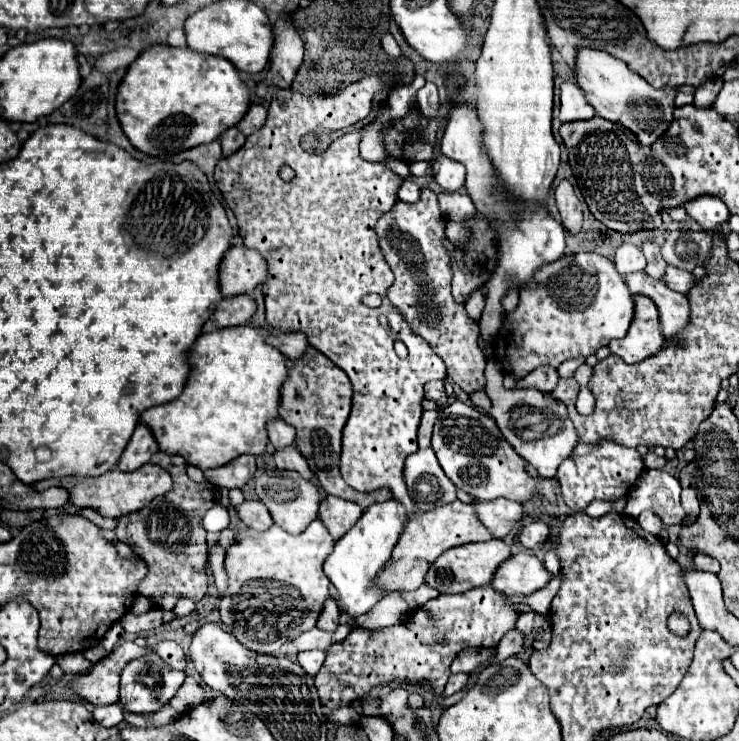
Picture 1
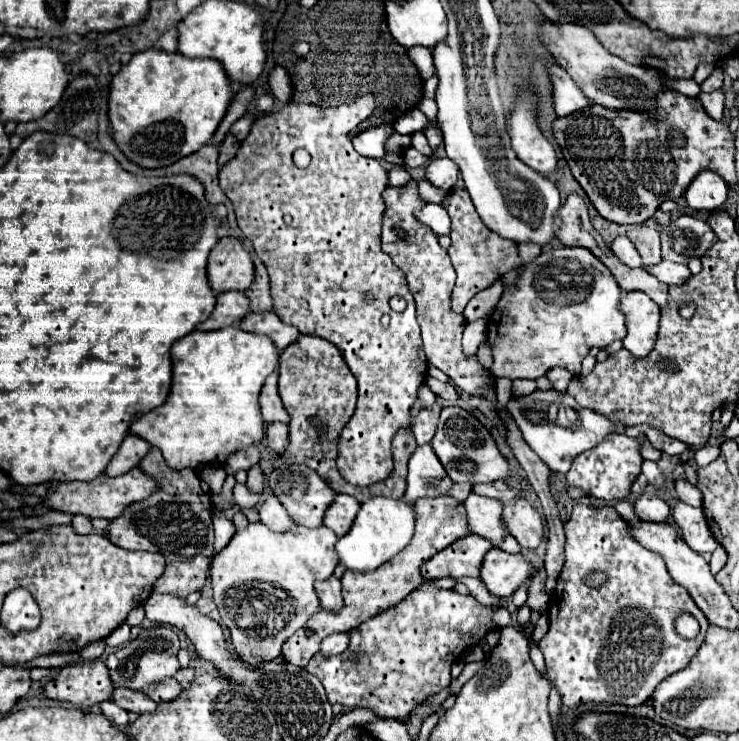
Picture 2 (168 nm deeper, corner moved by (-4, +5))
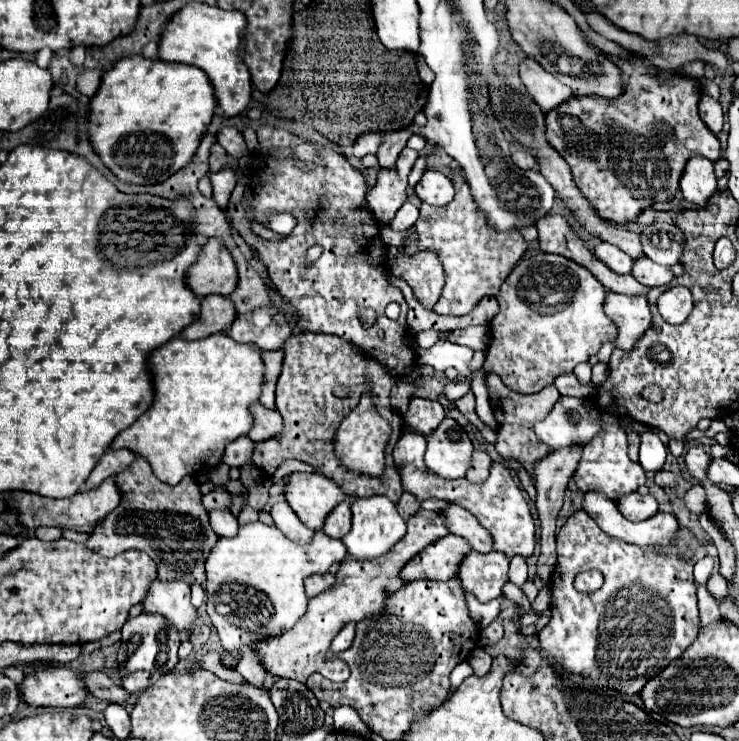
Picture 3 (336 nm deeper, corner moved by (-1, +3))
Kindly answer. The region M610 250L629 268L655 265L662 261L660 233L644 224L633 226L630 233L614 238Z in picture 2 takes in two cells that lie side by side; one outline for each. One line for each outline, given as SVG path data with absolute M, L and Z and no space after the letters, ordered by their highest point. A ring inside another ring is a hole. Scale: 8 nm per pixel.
M644 224L636 225L627 235L630 242L635 245L637 253L641 255L643 267L662 261L660 233L655 228Z
M619 235L610 244L610 250L629 268L643 267L641 255L637 253L635 245L630 242L628 235Z

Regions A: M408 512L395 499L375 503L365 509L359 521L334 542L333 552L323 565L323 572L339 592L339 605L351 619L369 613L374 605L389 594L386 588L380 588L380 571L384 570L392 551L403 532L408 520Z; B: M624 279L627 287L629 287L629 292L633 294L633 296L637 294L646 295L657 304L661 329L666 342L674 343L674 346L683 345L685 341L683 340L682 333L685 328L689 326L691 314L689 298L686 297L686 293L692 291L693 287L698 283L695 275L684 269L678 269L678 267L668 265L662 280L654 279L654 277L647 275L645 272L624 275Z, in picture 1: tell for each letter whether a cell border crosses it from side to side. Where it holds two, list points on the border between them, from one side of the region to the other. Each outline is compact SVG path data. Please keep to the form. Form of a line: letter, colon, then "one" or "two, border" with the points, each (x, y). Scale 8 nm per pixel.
A: one
B: two, border (661, 281), (674, 290), (685, 294)

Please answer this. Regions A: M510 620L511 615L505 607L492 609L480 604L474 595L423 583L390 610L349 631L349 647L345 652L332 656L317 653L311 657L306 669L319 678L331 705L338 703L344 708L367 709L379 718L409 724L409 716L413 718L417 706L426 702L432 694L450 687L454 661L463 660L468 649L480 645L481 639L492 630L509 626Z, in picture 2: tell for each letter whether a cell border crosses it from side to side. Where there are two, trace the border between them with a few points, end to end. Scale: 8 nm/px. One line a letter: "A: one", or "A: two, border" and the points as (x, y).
A: one

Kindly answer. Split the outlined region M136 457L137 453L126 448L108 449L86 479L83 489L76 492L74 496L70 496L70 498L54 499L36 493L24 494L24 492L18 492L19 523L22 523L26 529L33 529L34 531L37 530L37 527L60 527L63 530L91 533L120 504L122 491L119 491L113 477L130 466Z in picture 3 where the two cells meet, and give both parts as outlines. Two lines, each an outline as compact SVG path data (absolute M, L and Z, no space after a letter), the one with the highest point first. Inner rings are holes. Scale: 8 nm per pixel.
M108 449L99 460L99 464L92 470L90 476L83 485L83 491L92 490L102 484L106 478L115 477L116 474L126 469L137 457L137 453L132 450Z
M113 477L106 478L97 488L78 491L70 498L54 499L36 493L18 492L19 523L22 523L26 529L33 529L34 531L37 530L37 527L60 527L63 530L91 533L120 504L121 498L122 491L119 491Z

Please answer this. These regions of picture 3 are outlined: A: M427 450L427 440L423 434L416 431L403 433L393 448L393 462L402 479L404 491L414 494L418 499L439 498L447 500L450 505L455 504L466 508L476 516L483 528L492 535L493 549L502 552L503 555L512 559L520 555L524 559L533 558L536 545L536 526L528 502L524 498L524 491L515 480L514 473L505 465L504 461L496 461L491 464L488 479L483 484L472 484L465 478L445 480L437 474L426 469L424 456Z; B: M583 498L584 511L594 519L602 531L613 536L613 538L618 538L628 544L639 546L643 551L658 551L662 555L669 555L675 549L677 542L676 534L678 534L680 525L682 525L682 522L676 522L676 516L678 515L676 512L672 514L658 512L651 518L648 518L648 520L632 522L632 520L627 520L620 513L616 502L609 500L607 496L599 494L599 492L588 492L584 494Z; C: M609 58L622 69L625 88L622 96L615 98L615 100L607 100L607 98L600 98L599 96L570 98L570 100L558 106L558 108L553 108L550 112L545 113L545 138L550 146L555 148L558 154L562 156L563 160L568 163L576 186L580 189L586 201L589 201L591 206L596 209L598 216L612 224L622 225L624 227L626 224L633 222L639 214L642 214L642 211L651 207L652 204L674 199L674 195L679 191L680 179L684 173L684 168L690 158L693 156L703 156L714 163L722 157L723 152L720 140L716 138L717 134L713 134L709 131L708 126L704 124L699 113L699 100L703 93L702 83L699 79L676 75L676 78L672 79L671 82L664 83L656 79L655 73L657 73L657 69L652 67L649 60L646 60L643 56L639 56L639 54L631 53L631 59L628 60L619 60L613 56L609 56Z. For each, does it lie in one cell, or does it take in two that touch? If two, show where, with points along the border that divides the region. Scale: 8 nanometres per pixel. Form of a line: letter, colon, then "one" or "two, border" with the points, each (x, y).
A: two, border (400, 470), (406, 464), (412, 464), (422, 471), (426, 470)
B: one
C: one

